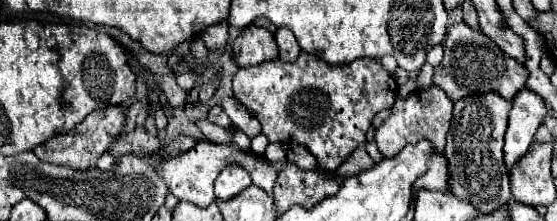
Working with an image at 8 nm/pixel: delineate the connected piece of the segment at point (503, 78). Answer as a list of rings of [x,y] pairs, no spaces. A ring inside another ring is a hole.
[[[459,22],[449,28],[449,34],[443,42],[443,62],[435,68],[433,82],[447,92],[447,96],[457,102],[469,94],[483,94],[483,92],[497,92],[505,100],[511,100],[527,82],[529,70],[521,66],[521,62],[513,62],[509,54],[505,54],[495,42],[489,42],[485,34],[471,30],[467,24]]]

